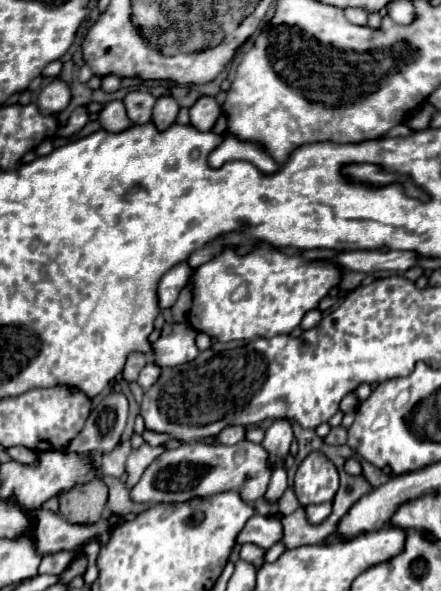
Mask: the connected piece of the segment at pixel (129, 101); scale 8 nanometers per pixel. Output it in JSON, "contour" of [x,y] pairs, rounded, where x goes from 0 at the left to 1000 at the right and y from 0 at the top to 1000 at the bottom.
{"contour":[[[290,156],[281,166],[281,179],[299,210],[336,210],[345,203],[354,166],[336,156]]]}

